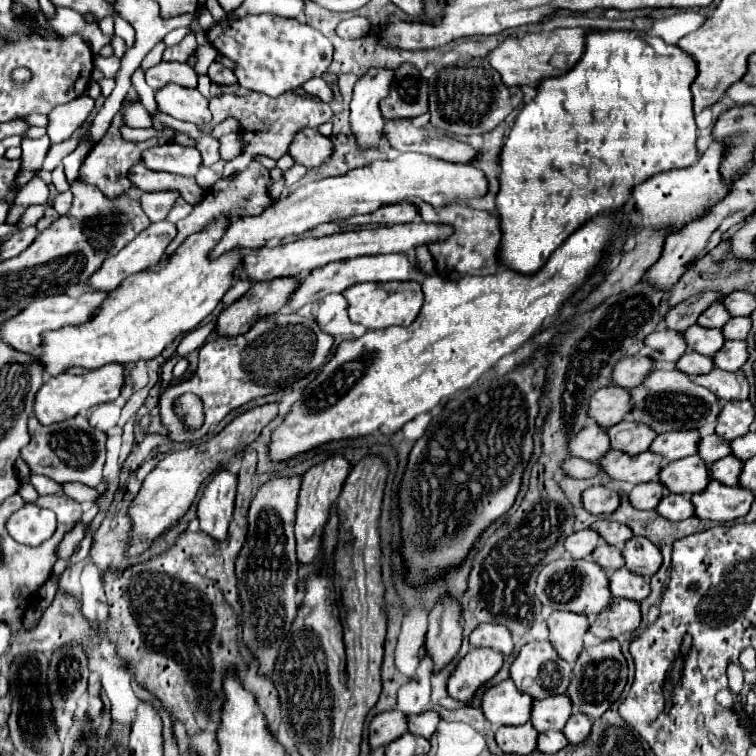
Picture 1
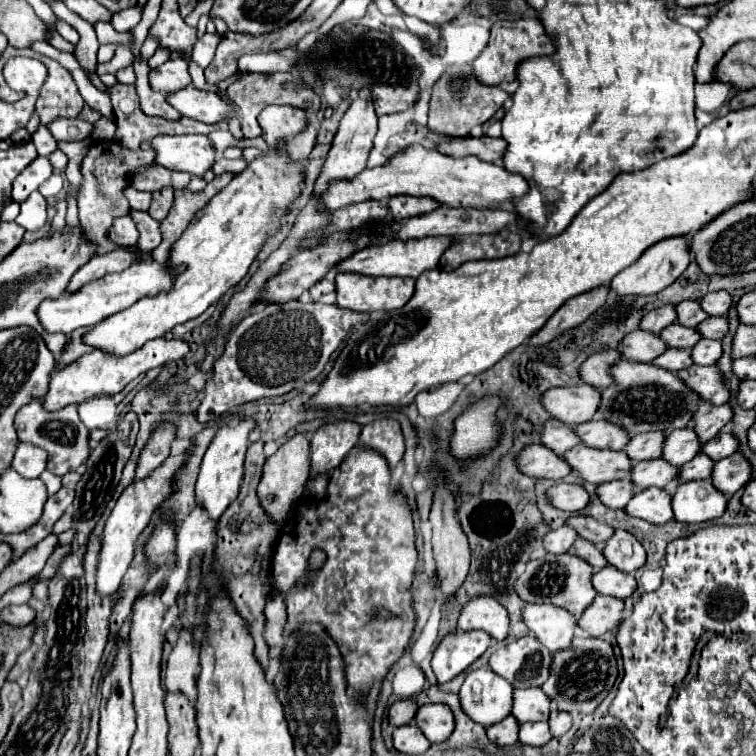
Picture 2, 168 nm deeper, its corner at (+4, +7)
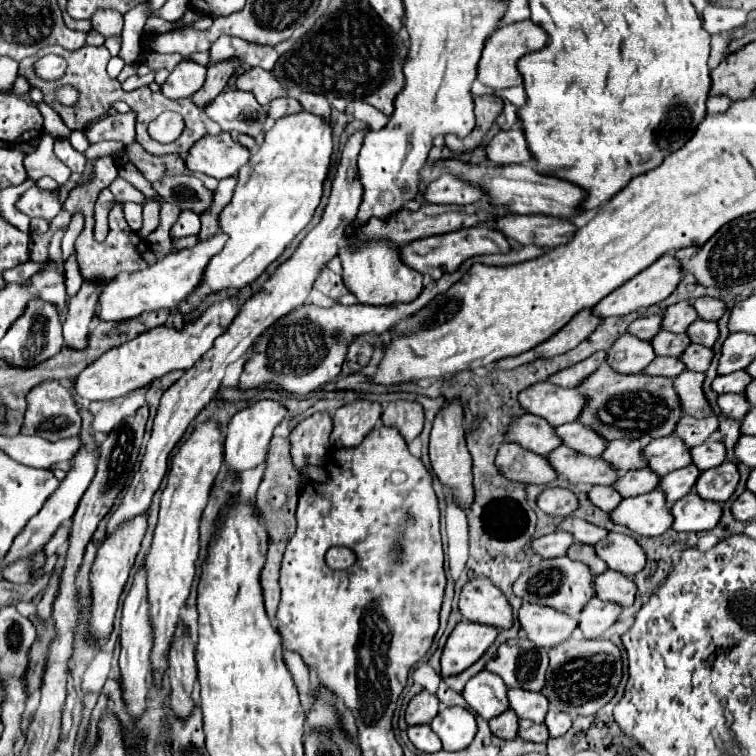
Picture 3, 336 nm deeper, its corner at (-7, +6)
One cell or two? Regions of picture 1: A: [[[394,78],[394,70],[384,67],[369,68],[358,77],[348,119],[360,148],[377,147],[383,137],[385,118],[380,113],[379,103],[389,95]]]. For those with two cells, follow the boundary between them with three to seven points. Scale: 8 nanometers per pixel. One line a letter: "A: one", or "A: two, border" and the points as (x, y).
A: one

